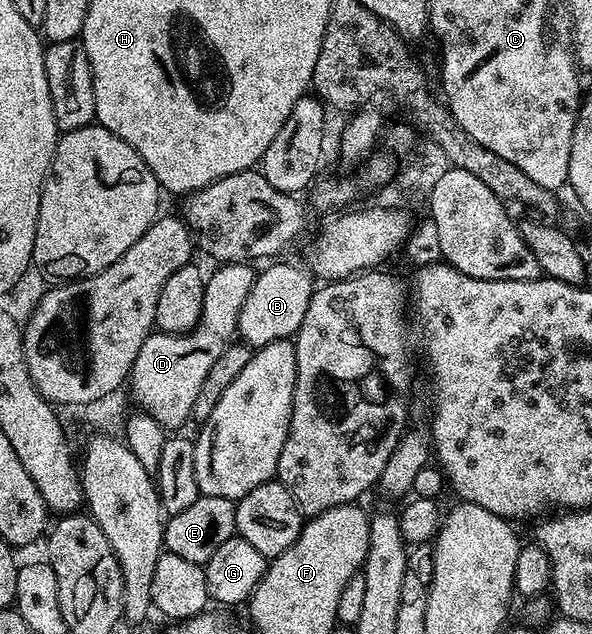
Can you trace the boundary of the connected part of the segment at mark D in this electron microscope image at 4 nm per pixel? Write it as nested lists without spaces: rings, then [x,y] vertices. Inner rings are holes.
[[[243,261],[219,266],[217,273],[208,273],[204,283],[204,306],[195,329],[189,333],[153,331],[142,343],[132,364],[130,386],[139,408],[148,413],[165,430],[176,431],[192,417],[194,399],[206,380],[206,371],[214,367],[218,355],[237,340],[238,311],[250,295],[257,270]]]

